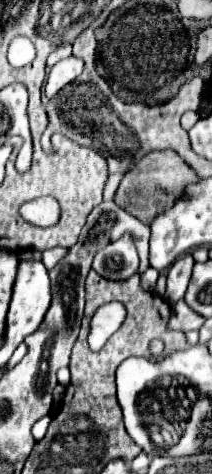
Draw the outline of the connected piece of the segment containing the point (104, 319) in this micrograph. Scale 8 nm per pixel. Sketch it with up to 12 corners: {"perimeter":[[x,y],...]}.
{"perimeter":[[109,302],[97,308],[87,336],[93,352],[125,322],[125,306]]}

